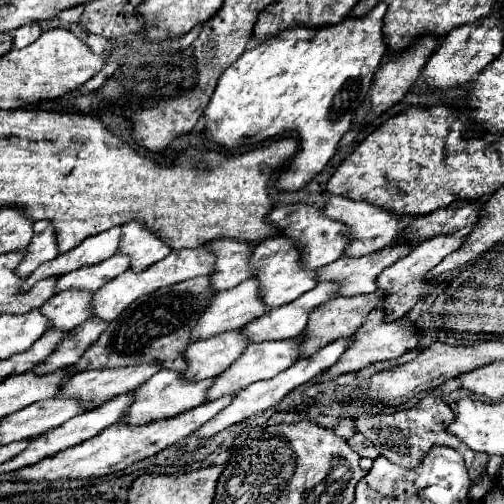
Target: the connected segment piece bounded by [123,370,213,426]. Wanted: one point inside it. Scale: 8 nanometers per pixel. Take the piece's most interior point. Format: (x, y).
(167, 394)

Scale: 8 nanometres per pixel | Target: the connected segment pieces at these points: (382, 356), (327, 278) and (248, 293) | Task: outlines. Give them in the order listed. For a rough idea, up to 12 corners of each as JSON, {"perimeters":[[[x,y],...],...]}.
{"perimeters":[[[367,314],[339,362],[311,382],[335,380],[417,346],[413,322]],[[387,246],[319,268],[319,282],[339,282],[337,296],[375,292],[375,278],[411,252]],[[255,278],[215,294],[191,342],[239,330],[269,308]]]}

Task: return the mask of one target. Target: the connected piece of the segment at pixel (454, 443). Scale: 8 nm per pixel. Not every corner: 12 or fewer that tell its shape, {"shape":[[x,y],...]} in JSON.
{"shape":[[437,396],[395,414],[359,416],[357,432],[389,462],[415,468],[431,446],[455,448],[475,484],[489,462],[447,426]]}

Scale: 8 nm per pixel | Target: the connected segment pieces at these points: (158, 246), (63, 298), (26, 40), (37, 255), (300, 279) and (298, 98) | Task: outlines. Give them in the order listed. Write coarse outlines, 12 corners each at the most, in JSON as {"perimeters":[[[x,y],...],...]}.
{"perimeters":[[[139,220],[123,226],[119,252],[129,270],[163,260],[171,248]],[[67,290],[43,310],[51,328],[73,330],[91,318],[91,292]],[[39,24],[13,32],[13,48],[33,44],[41,34]],[[33,224],[31,244],[15,268],[27,278],[39,264],[59,256],[53,226]],[[285,236],[255,246],[263,300],[271,308],[315,288]],[[365,18],[289,28],[231,64],[203,134],[235,150],[295,132],[303,190],[387,54]]]}

